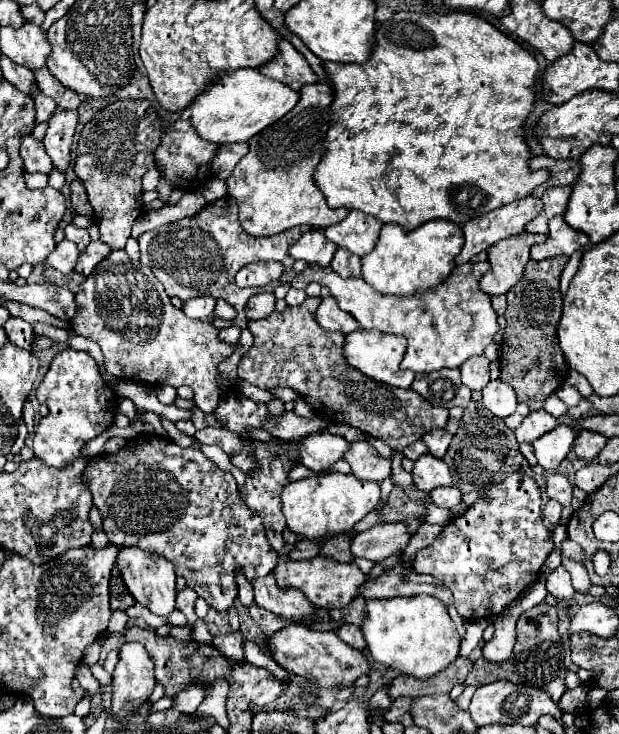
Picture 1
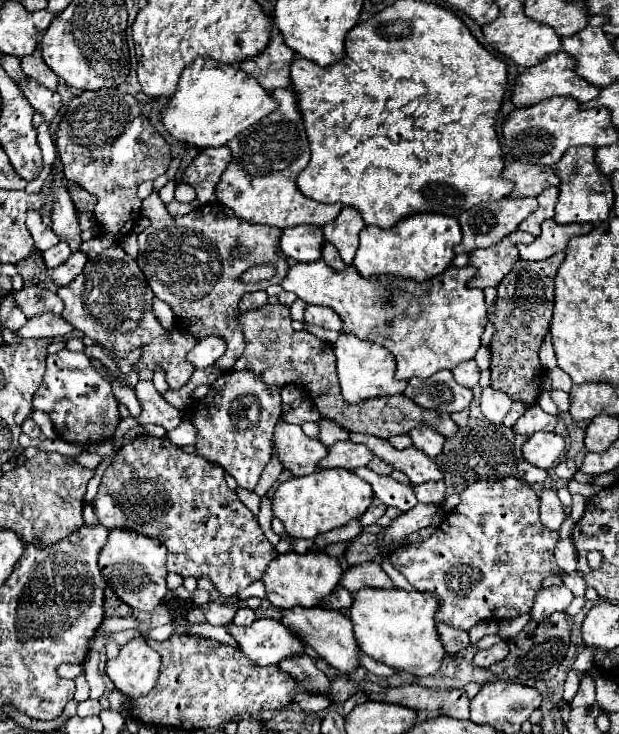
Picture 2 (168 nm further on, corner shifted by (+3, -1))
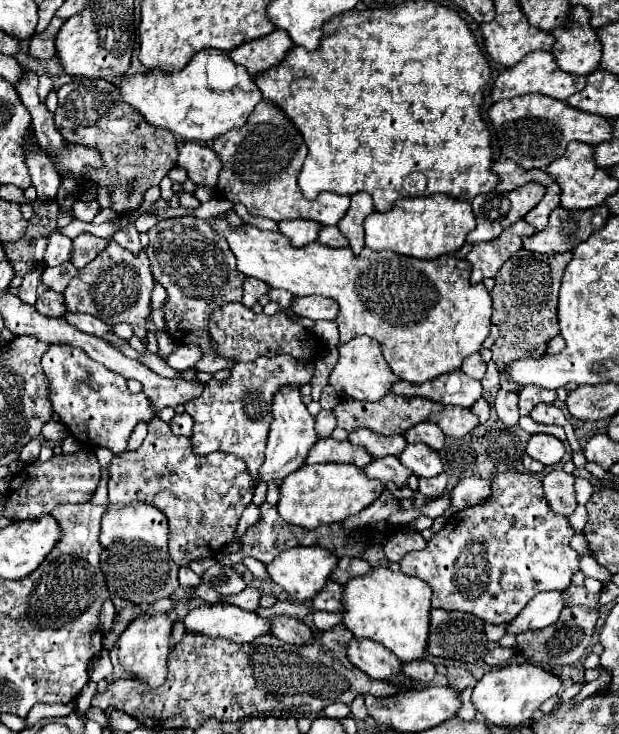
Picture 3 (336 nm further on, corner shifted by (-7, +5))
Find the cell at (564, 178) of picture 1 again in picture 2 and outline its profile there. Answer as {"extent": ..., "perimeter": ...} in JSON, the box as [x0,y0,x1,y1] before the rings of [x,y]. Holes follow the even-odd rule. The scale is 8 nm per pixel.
{"extent":[503,161,559,199],"perimeter":[[[513,161],[503,169],[503,177],[513,181],[513,191],[509,193],[511,199],[517,197],[537,197],[543,189],[559,185],[559,177],[551,167],[541,165],[527,165],[521,161]]]}

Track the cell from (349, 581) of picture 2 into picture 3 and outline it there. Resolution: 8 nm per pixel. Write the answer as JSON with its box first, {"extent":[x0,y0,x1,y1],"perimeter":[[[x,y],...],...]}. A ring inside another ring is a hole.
{"extent":[331,557,371,585],"perimeter":[[[343,557],[339,559],[339,565],[335,569],[335,575],[331,577],[333,581],[341,583],[341,585],[347,585],[353,577],[359,577],[359,575],[367,575],[371,571],[371,565],[365,561],[365,559],[351,559],[351,557]]]}

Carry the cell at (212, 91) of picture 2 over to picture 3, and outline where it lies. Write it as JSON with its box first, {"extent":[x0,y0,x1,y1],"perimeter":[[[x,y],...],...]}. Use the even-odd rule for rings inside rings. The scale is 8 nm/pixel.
{"extent":[121,49,263,141],"perimeter":[[[203,49],[193,55],[193,59],[187,63],[183,71],[177,73],[163,73],[163,71],[149,71],[149,73],[137,73],[137,75],[125,75],[121,87],[123,101],[135,107],[151,125],[167,129],[185,141],[213,141],[221,135],[225,135],[231,129],[241,129],[249,115],[253,113],[255,105],[263,99],[259,87],[255,85],[253,77],[237,65],[227,53],[219,49]]]}

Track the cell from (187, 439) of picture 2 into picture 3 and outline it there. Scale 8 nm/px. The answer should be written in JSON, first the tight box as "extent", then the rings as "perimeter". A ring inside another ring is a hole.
{"extent":[171,413,193,437],"perimeter":[[[183,413],[183,415],[175,415],[171,419],[171,431],[175,435],[183,435],[183,437],[189,437],[191,435],[191,429],[193,429],[193,419],[189,413]]]}

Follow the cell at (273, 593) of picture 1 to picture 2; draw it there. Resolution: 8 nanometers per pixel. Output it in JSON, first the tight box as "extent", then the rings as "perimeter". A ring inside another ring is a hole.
{"extent":[281,607,359,675],"perimeter":[[[291,607],[291,609],[281,609],[283,617],[281,623],[287,625],[289,629],[297,631],[315,651],[319,657],[323,657],[331,667],[335,667],[339,673],[351,675],[353,671],[359,669],[359,645],[353,633],[353,621],[339,611],[329,611],[323,607]]]}

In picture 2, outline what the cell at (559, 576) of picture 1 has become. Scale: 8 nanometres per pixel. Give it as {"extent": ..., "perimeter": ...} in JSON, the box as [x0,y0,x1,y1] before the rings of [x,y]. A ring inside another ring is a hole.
{"extent":[529,585,573,621],"perimeter":[[[565,585],[541,589],[537,593],[533,609],[529,613],[531,621],[545,621],[545,619],[549,619],[549,615],[553,615],[555,611],[565,611],[571,601],[573,601],[573,593]]]}

